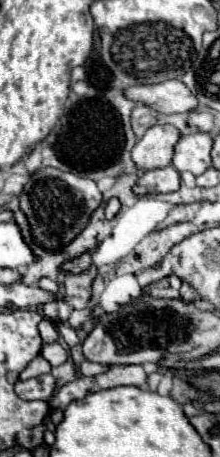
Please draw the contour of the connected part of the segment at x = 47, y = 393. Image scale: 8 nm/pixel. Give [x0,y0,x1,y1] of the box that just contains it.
[16,374,56,400]

